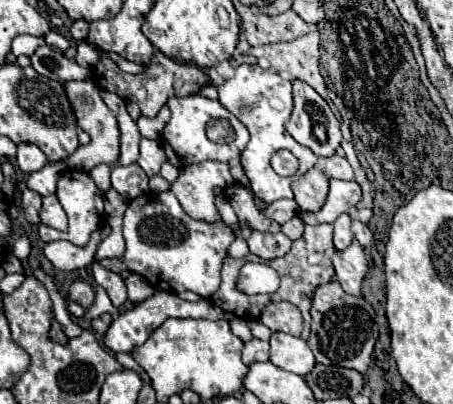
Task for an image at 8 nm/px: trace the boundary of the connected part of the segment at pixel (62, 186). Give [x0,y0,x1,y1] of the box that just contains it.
[39,170,103,248]

